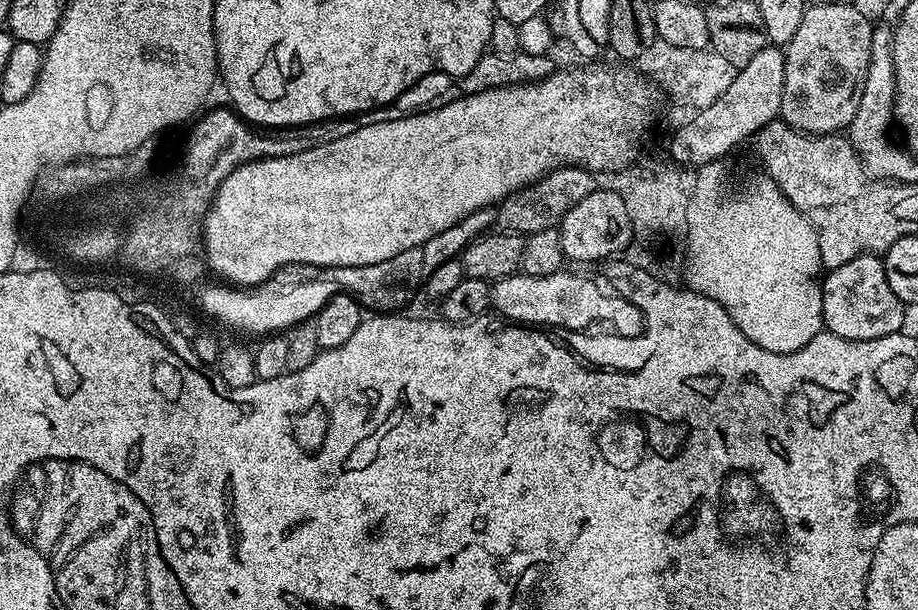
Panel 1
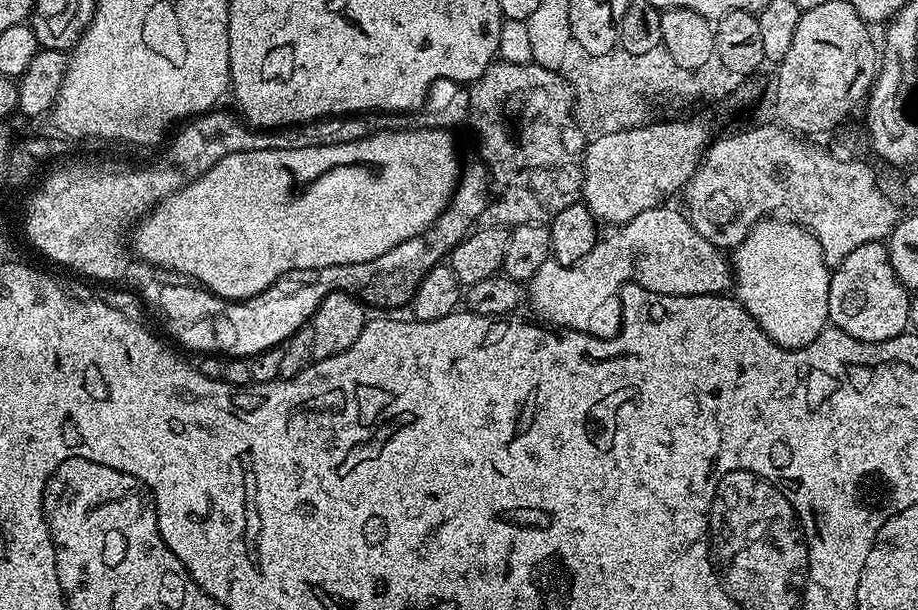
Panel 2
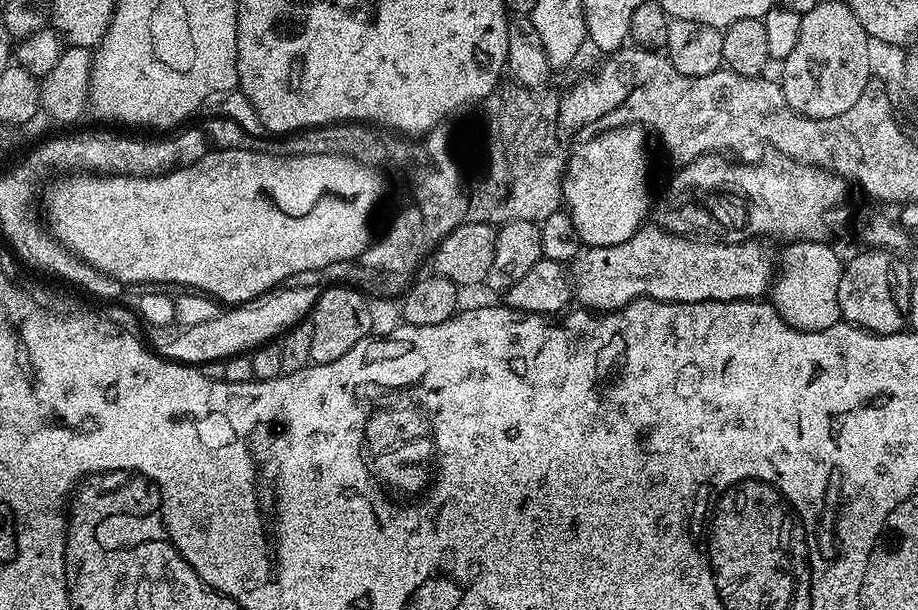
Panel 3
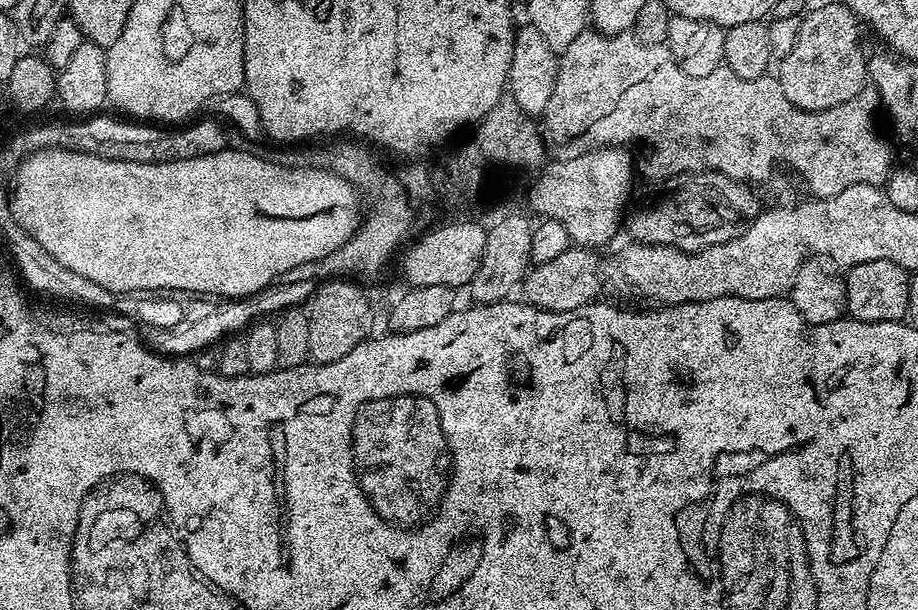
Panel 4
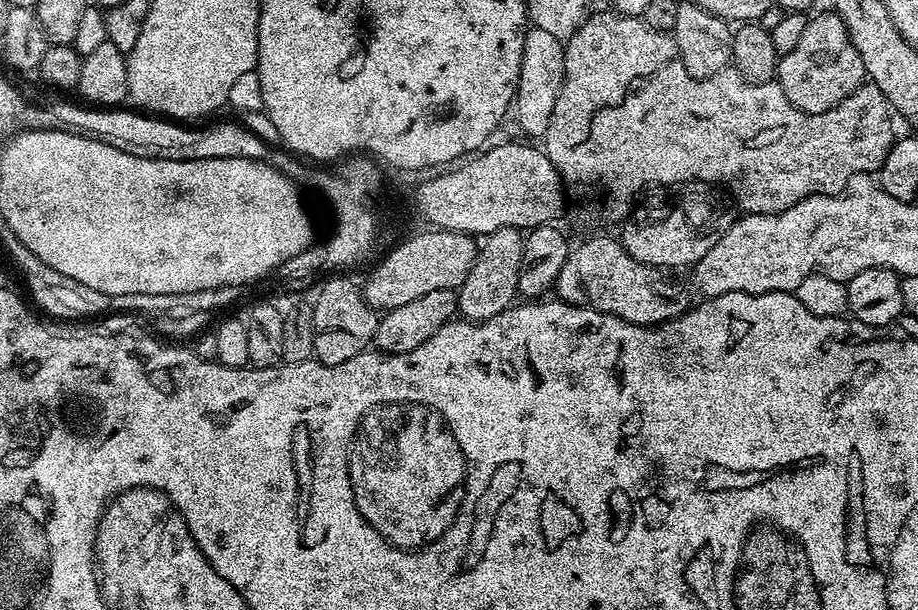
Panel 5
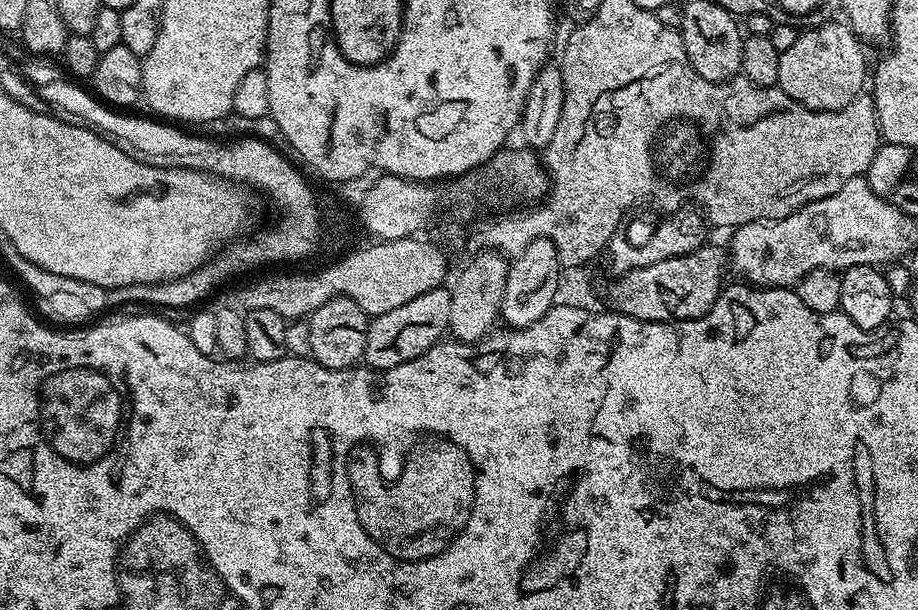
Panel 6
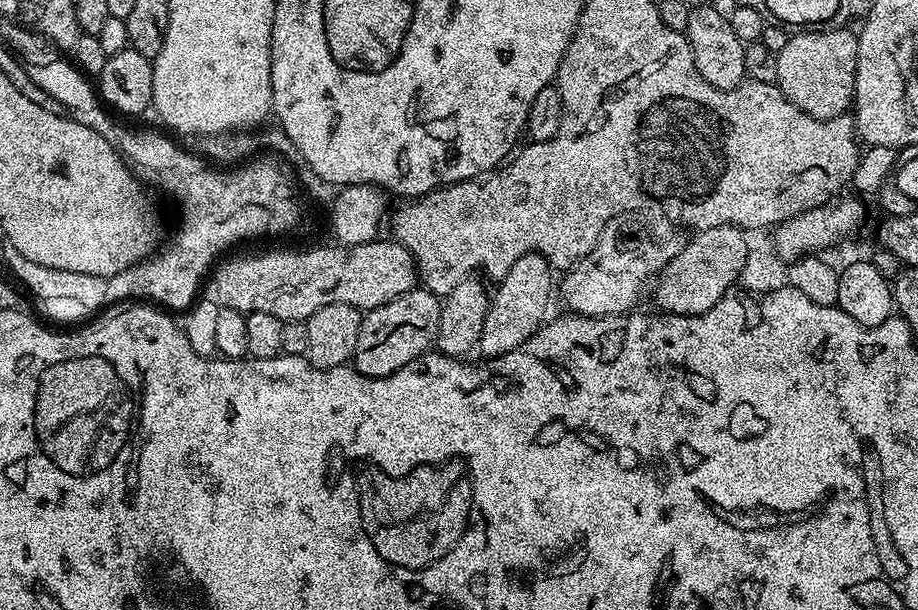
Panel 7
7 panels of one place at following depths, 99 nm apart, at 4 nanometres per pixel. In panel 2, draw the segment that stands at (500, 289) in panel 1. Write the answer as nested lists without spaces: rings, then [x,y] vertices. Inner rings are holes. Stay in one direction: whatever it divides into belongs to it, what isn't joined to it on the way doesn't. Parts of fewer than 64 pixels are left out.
[[[657,206],[642,210],[630,222],[617,227],[608,237],[597,239],[591,252],[587,252],[576,264],[560,264],[549,258],[538,266],[538,274],[527,281],[526,296],[532,300],[532,308],[549,325],[559,326],[573,332],[587,332],[600,340],[610,340],[620,333],[622,327],[621,292],[625,284],[640,284],[646,290],[671,296],[715,296],[724,294],[733,287],[734,268],[723,251],[715,248],[698,230],[694,230],[691,219],[679,207]]]

